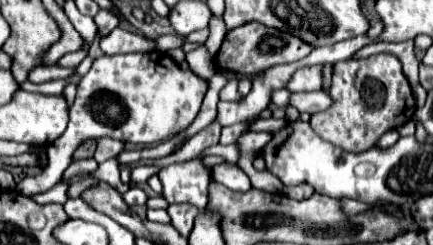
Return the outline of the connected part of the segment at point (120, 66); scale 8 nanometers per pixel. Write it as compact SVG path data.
M162 51L102 55L94 59L90 71L78 83L78 93L70 107L68 129L46 149L48 165L42 173L22 179L16 185L16 191L30 197L60 183L62 173L72 163L74 151L88 139L96 141L100 137L110 137L124 143L154 145L178 135L198 115L206 89L208 85L204 79L190 69L182 69Z

